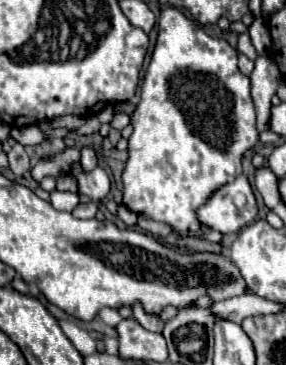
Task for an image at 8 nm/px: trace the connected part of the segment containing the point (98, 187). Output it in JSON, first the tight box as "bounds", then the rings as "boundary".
{"bounds":[69,162,111,200],"boundary":[[[75,162],[75,166],[71,166],[69,174],[75,178],[79,194],[83,194],[83,196],[87,196],[91,200],[101,200],[101,198],[105,198],[109,194],[111,182],[109,182],[109,176],[107,176],[107,172],[103,168],[97,166],[91,172],[85,172],[81,168],[81,164]]]}

